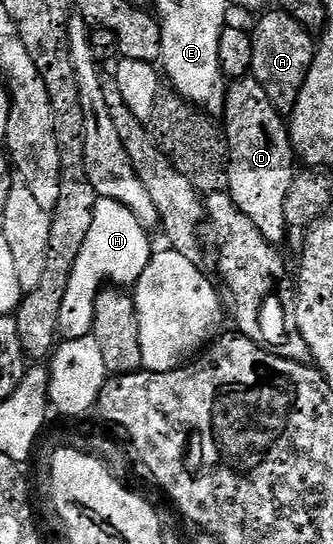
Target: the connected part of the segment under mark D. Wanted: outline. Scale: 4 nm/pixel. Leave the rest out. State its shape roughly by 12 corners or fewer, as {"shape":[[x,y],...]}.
{"shape":[[252,75],[229,84],[227,194],[267,242],[288,235],[287,120]]}

